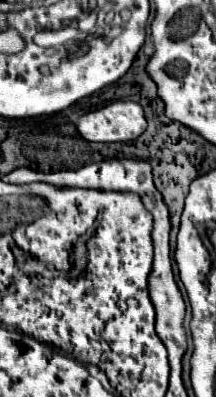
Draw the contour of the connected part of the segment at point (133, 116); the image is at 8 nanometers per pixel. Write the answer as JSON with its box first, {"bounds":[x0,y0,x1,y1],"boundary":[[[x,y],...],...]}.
{"bounds":[76,100,146,142],"boundary":[[[118,100],[80,116],[76,130],[88,142],[128,142],[146,130],[146,118],[140,104]]]}

